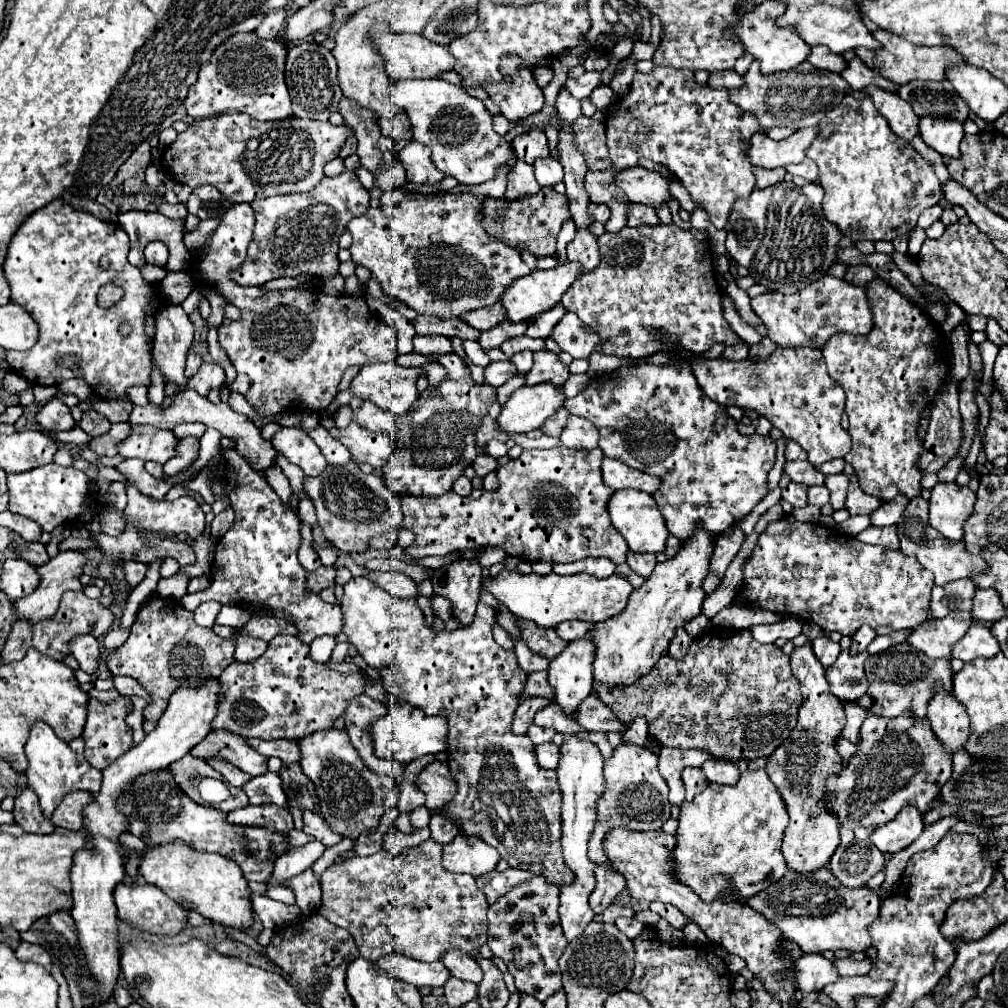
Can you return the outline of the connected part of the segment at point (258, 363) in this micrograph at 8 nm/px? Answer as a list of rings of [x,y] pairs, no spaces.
[[[234,204],[224,216],[220,226],[212,232],[212,246],[208,256],[198,264],[200,276],[206,284],[224,298],[238,306],[242,318],[228,326],[218,328],[220,346],[226,350],[230,362],[236,368],[236,380],[230,384],[230,390],[240,392],[250,406],[256,408],[260,416],[274,416],[278,412],[324,412],[338,394],[338,384],[346,368],[358,364],[376,364],[376,362],[394,362],[396,352],[396,328],[388,326],[384,320],[378,320],[364,298],[354,296],[328,296],[322,290],[282,290],[282,292],[262,292],[258,286],[240,286],[228,282],[228,274],[240,266],[246,258],[248,242],[252,240],[254,214],[250,204]]]

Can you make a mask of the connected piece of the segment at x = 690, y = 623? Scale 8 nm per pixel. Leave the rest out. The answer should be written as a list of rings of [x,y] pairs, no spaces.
[[[698,614],[698,616],[690,618],[690,620],[686,620],[686,624],[684,624],[684,630],[688,634],[692,634],[692,638],[704,634],[708,628],[710,628],[710,618],[706,618],[704,614]]]

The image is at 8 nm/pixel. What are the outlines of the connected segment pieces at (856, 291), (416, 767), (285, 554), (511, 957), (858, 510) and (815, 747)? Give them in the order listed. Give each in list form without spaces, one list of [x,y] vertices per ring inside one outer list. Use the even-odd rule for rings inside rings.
[[[824,276],[804,290],[784,296],[778,292],[766,292],[752,298],[752,310],[764,322],[768,336],[782,348],[796,346],[812,346],[822,348],[824,342],[840,332],[848,334],[868,334],[872,330],[872,312],[868,310],[868,300],[862,286],[848,284],[844,280],[836,280],[832,276]]]
[[[428,754],[420,758],[416,758],[416,762],[410,762],[406,766],[406,772],[402,776],[402,782],[400,782],[400,800],[398,800],[398,808],[400,812],[412,812],[420,806],[425,804],[425,795],[420,794],[422,790],[418,790],[418,786],[414,784],[418,774],[434,760],[434,755]]]
[[[220,450],[220,454],[226,458],[230,470],[236,474],[236,490],[232,490],[230,496],[230,504],[234,508],[234,524],[232,528],[218,540],[216,544],[216,552],[214,552],[214,562],[212,562],[212,584],[210,588],[206,588],[204,592],[196,592],[196,594],[186,594],[180,598],[180,604],[186,610],[196,610],[202,602],[206,600],[222,600],[222,604],[236,604],[238,600],[248,600],[252,602],[252,606],[262,606],[262,608],[270,608],[270,610],[284,610],[286,614],[290,614],[294,618],[294,624],[298,628],[298,638],[306,644],[310,644],[314,638],[318,636],[336,636],[342,632],[342,610],[336,604],[326,604],[324,600],[320,600],[320,596],[316,594],[306,594],[306,570],[302,568],[302,564],[298,562],[298,548],[300,548],[300,520],[294,514],[294,510],[286,508],[278,494],[270,488],[270,484],[266,482],[264,476],[260,476],[258,472],[254,472],[250,468],[250,464],[236,454],[236,450]]]
[[[536,876],[488,908],[488,946],[506,962],[518,992],[532,994],[540,1002],[562,988],[558,958],[568,942],[560,928],[558,892],[558,886],[546,882],[544,876]]]
[[[858,478],[850,480],[850,488],[848,488],[848,498],[846,498],[846,510],[856,516],[856,514],[872,514],[872,510],[876,510],[876,506],[880,506],[882,500],[880,498],[872,498],[868,494],[864,494],[858,486]]]
[[[810,644],[794,648],[794,652],[790,654],[790,662],[794,676],[800,682],[800,692],[804,702],[798,710],[796,728],[792,730],[788,740],[774,750],[764,770],[774,782],[776,790],[780,792],[790,816],[790,824],[786,826],[782,838],[782,854],[790,870],[804,872],[804,870],[818,870],[820,866],[828,864],[830,856],[840,844],[840,822],[830,802],[826,800],[824,786],[826,780],[834,774],[840,774],[844,766],[844,760],[836,750],[836,740],[842,736],[842,730],[846,726],[846,716],[840,700],[830,694],[828,682],[824,678],[824,666],[814,656]]]

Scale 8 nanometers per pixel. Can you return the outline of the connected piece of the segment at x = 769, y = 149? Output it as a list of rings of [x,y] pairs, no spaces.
[[[802,128],[784,140],[772,140],[764,132],[752,136],[750,160],[754,166],[764,168],[780,168],[788,164],[800,164],[804,160],[804,152],[818,136],[818,128]]]

